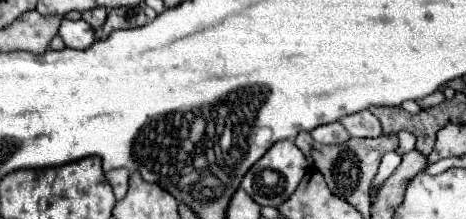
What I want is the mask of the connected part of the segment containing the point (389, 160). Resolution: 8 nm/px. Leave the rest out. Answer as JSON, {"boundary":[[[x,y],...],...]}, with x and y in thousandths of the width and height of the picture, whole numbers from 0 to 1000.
{"boundary":[[[839,689],[839,699],[826,699],[826,717],[818,726],[818,753],[813,753],[813,781],[809,781],[809,799],[805,799],[805,817],[800,817],[800,845],[796,845],[796,872],[792,872],[792,900],[796,900],[796,927],[805,918],[805,900],[809,900],[809,881],[813,881],[813,854],[826,836],[826,817],[852,772],[852,753],[861,744],[861,717],[848,699],[848,689]]]}

